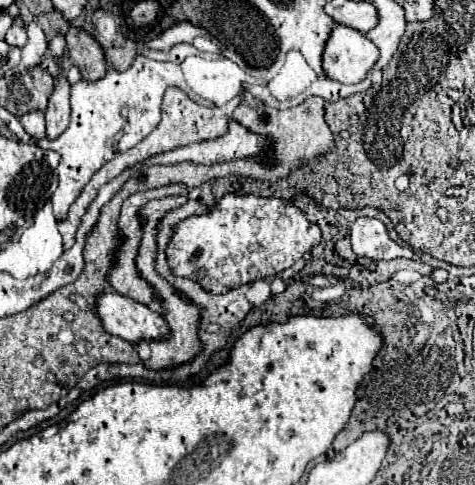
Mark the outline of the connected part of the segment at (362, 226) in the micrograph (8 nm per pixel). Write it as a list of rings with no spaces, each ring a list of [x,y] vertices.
[[[359,218],[355,222],[355,254],[371,260],[393,260],[393,258],[415,258],[417,254],[409,246],[399,246],[387,234],[381,220]]]

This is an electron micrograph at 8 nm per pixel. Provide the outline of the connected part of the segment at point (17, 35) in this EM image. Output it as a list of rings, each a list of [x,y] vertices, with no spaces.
[[[13,22],[13,26],[7,30],[5,34],[5,42],[11,46],[19,46],[23,48],[27,42],[27,34],[25,34],[25,26],[21,22]]]

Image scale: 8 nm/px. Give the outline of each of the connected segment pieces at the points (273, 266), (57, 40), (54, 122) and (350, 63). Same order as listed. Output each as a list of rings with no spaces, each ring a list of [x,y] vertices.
[[[225,194],[207,214],[203,216],[189,216],[183,220],[171,238],[171,244],[167,248],[167,258],[171,264],[171,270],[177,276],[187,276],[209,292],[223,294],[231,288],[243,286],[253,282],[255,278],[273,276],[277,272],[283,272],[291,268],[305,252],[309,252],[315,244],[321,240],[321,230],[317,224],[311,224],[303,212],[279,198],[259,198],[259,196],[237,196],[237,194]]]
[[[57,32],[55,34],[55,38],[49,42],[49,48],[51,48],[51,54],[57,58],[57,62],[61,64],[61,56],[63,56],[63,50],[65,50],[65,40],[61,38],[63,34],[61,32]]]
[[[61,74],[55,82],[55,92],[49,98],[49,108],[45,112],[45,124],[47,124],[47,138],[59,138],[67,124],[69,124],[69,82]]]
[[[335,26],[323,54],[325,76],[343,84],[357,84],[367,78],[379,60],[379,48],[359,30]]]

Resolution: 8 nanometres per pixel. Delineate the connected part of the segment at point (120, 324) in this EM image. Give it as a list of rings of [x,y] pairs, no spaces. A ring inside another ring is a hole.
[[[113,290],[97,298],[97,314],[107,332],[131,344],[163,340],[169,334],[169,326],[161,314]]]

